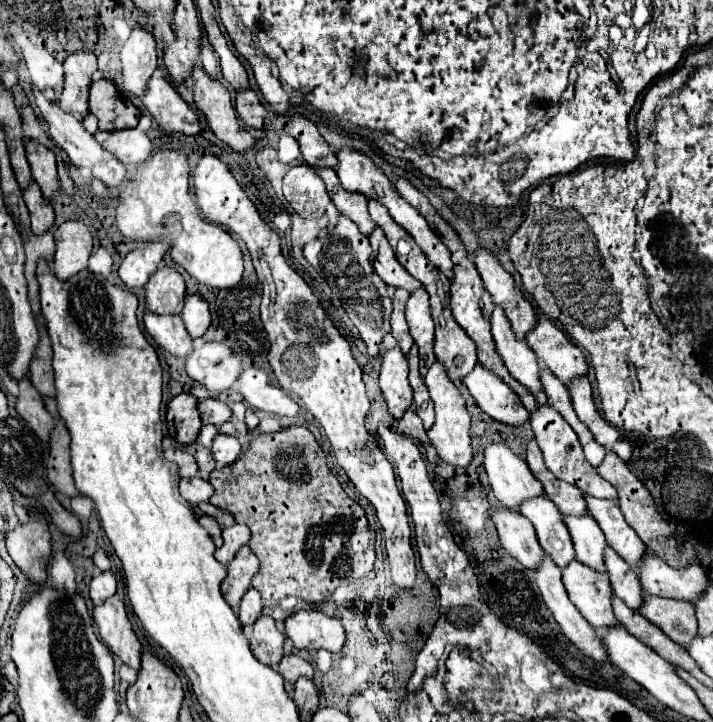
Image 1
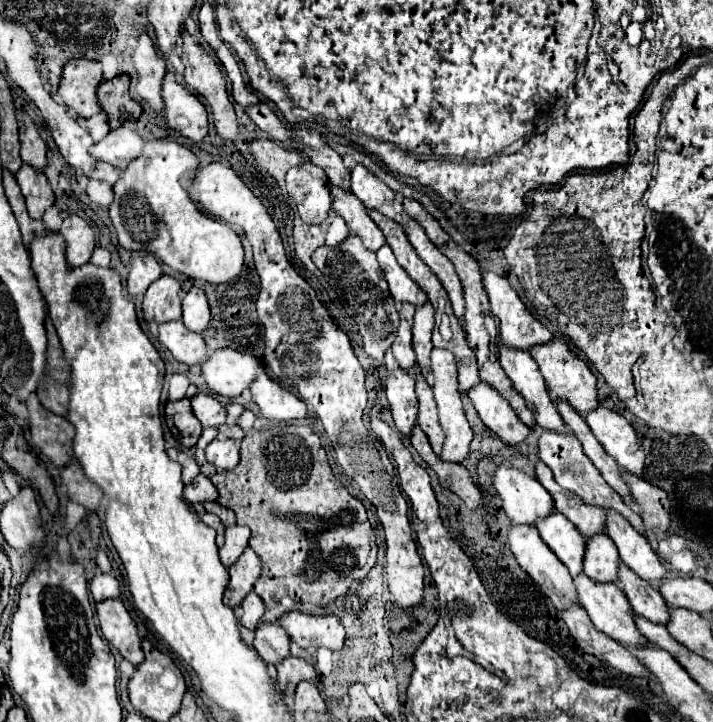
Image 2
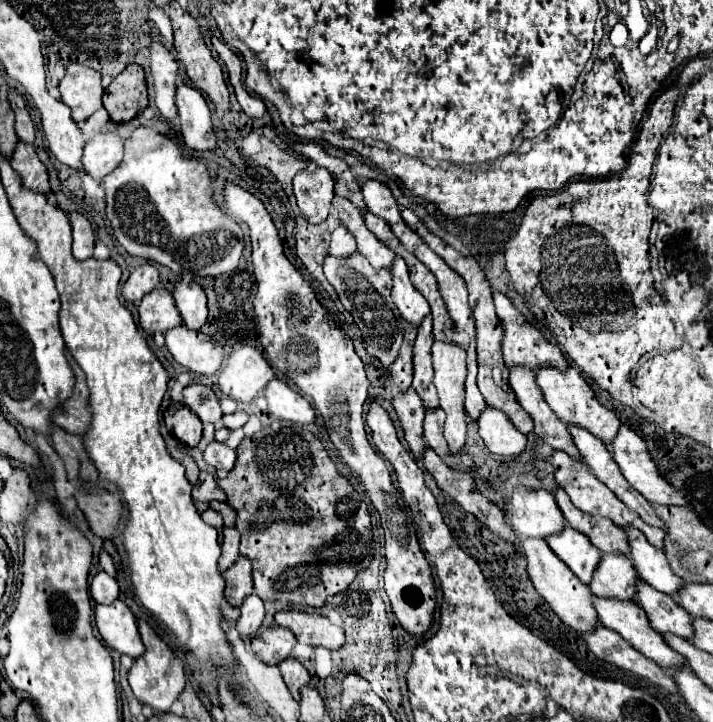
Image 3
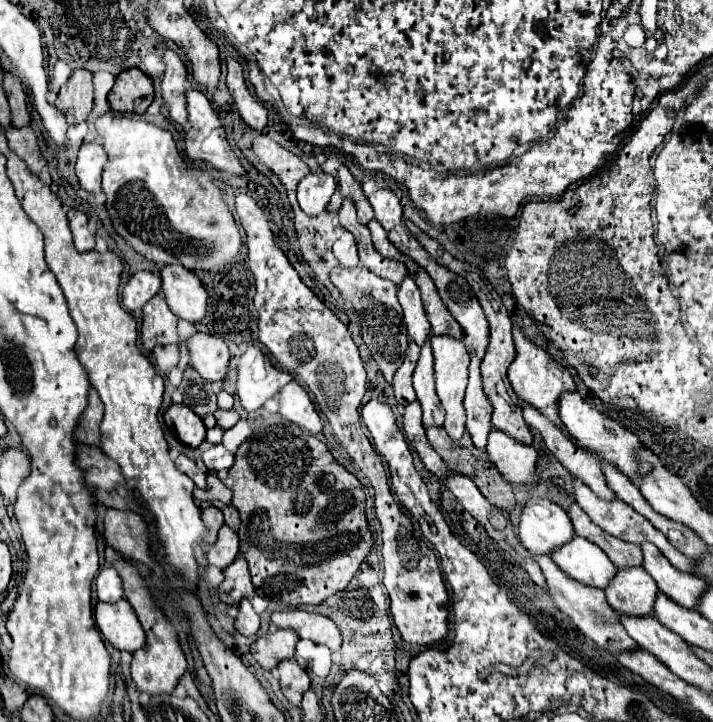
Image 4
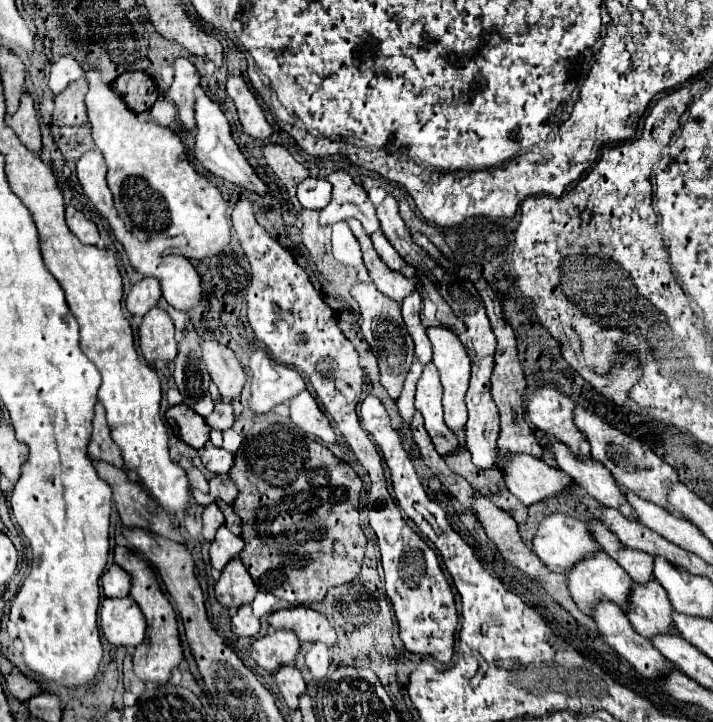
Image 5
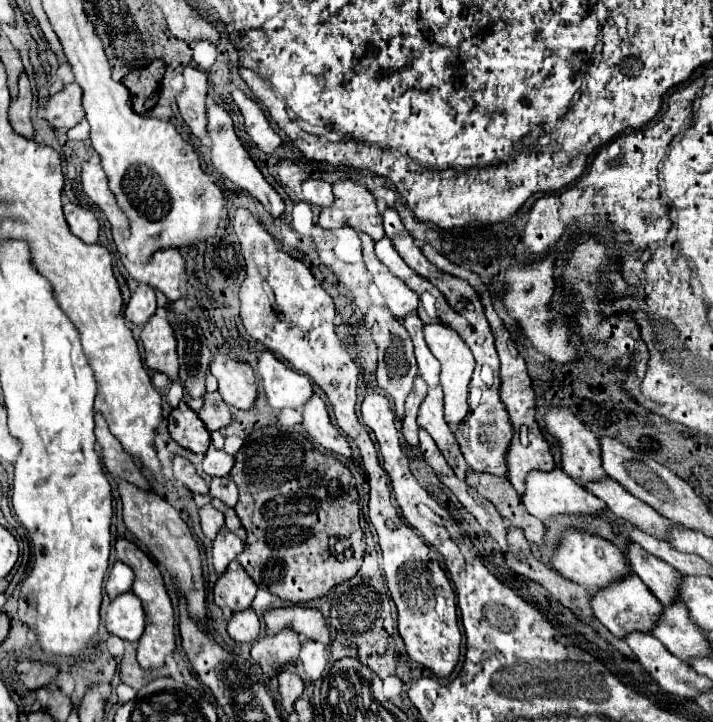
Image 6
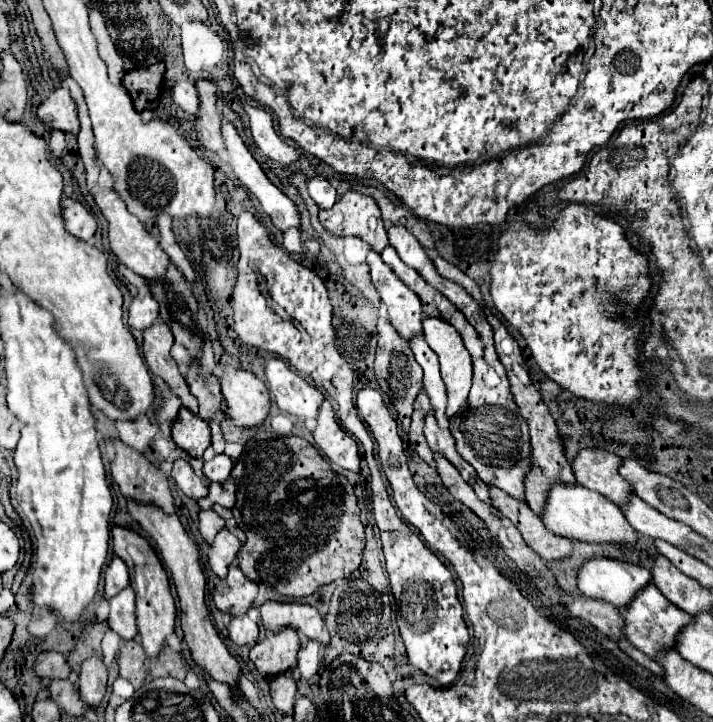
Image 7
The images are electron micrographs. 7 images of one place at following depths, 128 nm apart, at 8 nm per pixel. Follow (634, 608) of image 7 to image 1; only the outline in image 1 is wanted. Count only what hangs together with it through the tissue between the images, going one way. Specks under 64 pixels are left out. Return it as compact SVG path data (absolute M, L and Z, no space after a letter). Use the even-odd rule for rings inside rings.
M544 496L532 498L520 506L520 512L534 524L544 552L556 560L558 568L566 568L574 560L574 546L556 504Z

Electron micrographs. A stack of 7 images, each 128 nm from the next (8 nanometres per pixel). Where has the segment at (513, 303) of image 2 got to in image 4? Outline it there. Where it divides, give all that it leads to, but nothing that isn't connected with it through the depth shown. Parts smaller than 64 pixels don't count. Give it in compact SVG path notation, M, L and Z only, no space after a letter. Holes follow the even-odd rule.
M514 326L514 344L516 344L516 358L508 370L508 378L510 378L510 384L516 392L516 396L520 398L520 402L524 404L530 404L530 406L536 406L550 422L554 422L572 442L576 442L568 430L564 428L564 424L560 424L560 418L558 418L558 400L564 392L570 392L574 388L574 380L570 376L570 372L564 368L564 366L558 366L554 362L554 358L544 352L542 348L534 346L522 332L518 326Z

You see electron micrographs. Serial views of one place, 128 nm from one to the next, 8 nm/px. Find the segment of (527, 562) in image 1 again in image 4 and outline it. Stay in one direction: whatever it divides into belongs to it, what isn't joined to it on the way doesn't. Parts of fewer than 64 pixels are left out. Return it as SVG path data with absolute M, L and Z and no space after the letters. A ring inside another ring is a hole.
M540 556L538 558L538 564L540 568L544 570L544 576L546 576L546 582L548 582L548 592L552 596L552 600L558 604L558 608L570 616L570 620L578 626L578 630L594 640L600 648L616 654L616 652L630 652L632 648L640 648L626 632L624 632L624 626L620 624L618 620L618 614L614 612L614 608L608 604L608 600L604 600L604 590L598 590L598 588L590 588L590 586L584 586L572 578L568 578L564 572L560 572L560 568L556 568L556 564L552 564L552 558L550 556Z

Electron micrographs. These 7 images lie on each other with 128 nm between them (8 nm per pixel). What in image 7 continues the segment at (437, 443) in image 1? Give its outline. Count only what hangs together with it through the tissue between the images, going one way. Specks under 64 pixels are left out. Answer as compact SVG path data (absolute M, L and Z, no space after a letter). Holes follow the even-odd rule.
M426 316L422 318L422 326L424 326L424 336L426 336L426 342L428 346L438 354L440 358L440 372L442 372L442 380L446 384L446 392L448 392L448 408L446 408L446 416L452 418L456 412L462 410L462 406L466 404L468 400L468 392L470 392L470 386L472 386L472 360L470 360L470 352L464 348L464 342L458 334L458 330L440 320L440 318L432 318L432 316Z

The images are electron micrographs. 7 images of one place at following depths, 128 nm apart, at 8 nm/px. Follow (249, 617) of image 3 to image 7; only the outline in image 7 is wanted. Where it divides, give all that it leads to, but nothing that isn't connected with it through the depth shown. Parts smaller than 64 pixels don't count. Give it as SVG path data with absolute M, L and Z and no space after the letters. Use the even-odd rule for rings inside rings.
M246 614L236 616L228 624L228 638L238 646L254 644L258 640L258 624L254 620L250 620Z

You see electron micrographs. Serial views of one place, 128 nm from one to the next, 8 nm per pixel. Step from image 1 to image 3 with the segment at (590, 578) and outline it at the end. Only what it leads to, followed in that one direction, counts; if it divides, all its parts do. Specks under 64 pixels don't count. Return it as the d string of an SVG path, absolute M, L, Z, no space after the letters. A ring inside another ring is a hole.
M594 596L594 608L596 608L596 612L598 612L600 622L602 622L606 628L618 632L618 634L620 634L626 642L630 642L638 652L642 652L644 656L648 656L650 660L654 660L656 664L660 664L662 668L682 668L682 666L686 666L684 658L682 658L678 652L672 652L672 648L668 648L668 644L664 644L662 634L656 632L656 630L650 626L650 620L648 620L646 612L644 612L638 604L634 604L634 602L630 602L630 600L624 602L624 600L614 600L614 598L608 600L608 598L598 598L598 596Z

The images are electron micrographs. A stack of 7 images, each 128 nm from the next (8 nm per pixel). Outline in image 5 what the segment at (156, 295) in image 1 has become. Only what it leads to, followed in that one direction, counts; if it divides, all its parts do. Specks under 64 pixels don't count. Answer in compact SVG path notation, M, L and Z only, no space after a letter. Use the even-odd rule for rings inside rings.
M154 306L144 316L138 334L140 334L140 350L148 364L154 364L156 360L174 362L178 354L176 330L172 318L160 306Z

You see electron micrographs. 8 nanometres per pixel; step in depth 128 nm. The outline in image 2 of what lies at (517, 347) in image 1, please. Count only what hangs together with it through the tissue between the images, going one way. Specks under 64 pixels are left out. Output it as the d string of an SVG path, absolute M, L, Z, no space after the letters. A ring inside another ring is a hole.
M498 344L498 348L500 348L500 364L508 374L508 378L512 380L514 390L526 400L526 406L534 412L536 424L540 428L564 432L566 424L556 412L556 406L550 402L548 388L530 352L510 350L510 348L504 348L502 344Z

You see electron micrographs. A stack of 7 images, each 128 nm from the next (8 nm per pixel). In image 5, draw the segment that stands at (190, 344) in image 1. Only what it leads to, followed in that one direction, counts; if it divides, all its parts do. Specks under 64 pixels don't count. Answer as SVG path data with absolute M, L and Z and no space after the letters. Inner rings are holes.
M202 342L204 362L212 382L216 382L224 400L240 396L246 384L246 372L234 352L218 342Z

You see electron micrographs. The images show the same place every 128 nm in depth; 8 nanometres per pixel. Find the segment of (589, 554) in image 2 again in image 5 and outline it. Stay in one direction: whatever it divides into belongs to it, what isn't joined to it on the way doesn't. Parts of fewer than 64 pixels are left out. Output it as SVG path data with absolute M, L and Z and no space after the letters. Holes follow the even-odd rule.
M656 580L648 582L646 586L634 584L630 594L630 612L626 616L638 634L646 638L668 632L678 634L676 628L672 628L672 612L672 602Z

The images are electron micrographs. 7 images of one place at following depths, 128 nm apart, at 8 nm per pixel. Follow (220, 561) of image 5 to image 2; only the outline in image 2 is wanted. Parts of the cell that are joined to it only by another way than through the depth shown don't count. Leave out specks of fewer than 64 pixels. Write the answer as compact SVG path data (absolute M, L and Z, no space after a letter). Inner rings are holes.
M246 526L226 528L226 542L220 548L220 560L226 568L232 566L242 556L244 548L248 546L248 538L250 538L250 530Z

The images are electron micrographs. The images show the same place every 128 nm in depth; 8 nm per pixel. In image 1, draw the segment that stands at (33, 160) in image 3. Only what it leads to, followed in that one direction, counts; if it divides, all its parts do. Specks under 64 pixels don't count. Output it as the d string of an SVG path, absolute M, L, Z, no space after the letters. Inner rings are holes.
M34 180L24 190L24 202L30 210L30 220L32 220L32 232L34 234L44 234L48 228L52 228L52 224L54 224L52 204L42 196L42 192L40 192L40 188Z

